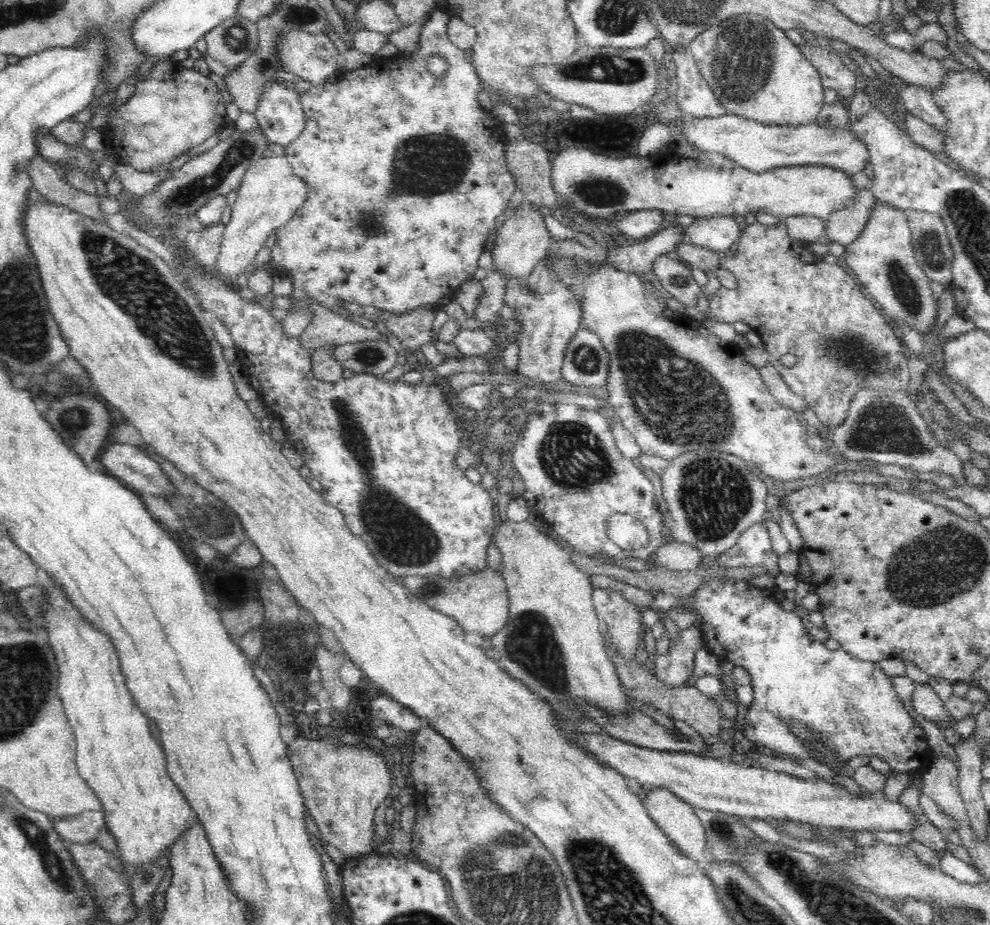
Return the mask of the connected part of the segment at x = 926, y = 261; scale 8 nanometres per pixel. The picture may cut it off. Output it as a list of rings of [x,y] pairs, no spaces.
[[[903,209],[903,211],[909,222],[911,243],[918,264],[924,269],[924,273],[928,275],[931,281],[940,282],[947,288],[953,279],[951,267],[953,250],[943,220],[939,214],[933,212],[912,209]]]

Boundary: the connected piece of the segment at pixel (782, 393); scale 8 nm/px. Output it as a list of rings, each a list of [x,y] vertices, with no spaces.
[[[771,362],[759,368],[759,371],[763,383],[767,386],[767,390],[770,391],[770,394],[772,394],[782,406],[796,412],[804,412],[806,409],[810,409],[810,407],[806,405],[806,401],[794,393],[790,385],[788,385],[781,377],[781,374],[772,366]]]

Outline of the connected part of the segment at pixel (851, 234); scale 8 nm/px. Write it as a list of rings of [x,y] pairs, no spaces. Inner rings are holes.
[[[871,189],[858,190],[857,200],[852,207],[840,208],[828,218],[825,232],[830,242],[850,246],[866,228],[877,199]]]

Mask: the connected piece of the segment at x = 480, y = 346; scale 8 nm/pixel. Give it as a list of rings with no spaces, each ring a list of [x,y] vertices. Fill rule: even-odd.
[[[485,328],[460,329],[452,342],[459,352],[466,356],[489,356],[490,359],[500,356],[495,339],[487,335]]]

